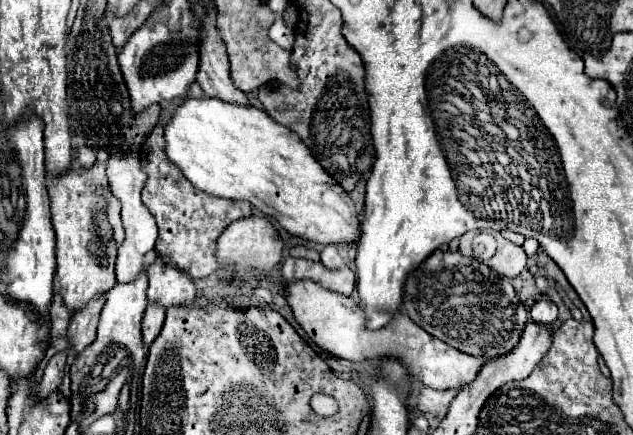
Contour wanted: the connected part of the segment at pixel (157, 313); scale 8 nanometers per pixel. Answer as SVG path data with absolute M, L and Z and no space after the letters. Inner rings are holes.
M149 304L143 316L143 342L145 346L149 346L157 334L163 328L163 320L165 320L165 308L159 304Z

